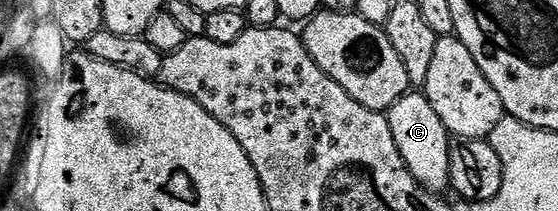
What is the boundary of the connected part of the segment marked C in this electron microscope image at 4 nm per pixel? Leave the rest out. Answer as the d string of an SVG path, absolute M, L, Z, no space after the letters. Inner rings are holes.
M408 92L388 111L392 140L396 140L396 148L400 148L400 156L412 172L412 176L425 190L442 192L450 186L450 144L452 135L444 128L444 120L436 116L436 108L432 108L425 93Z

